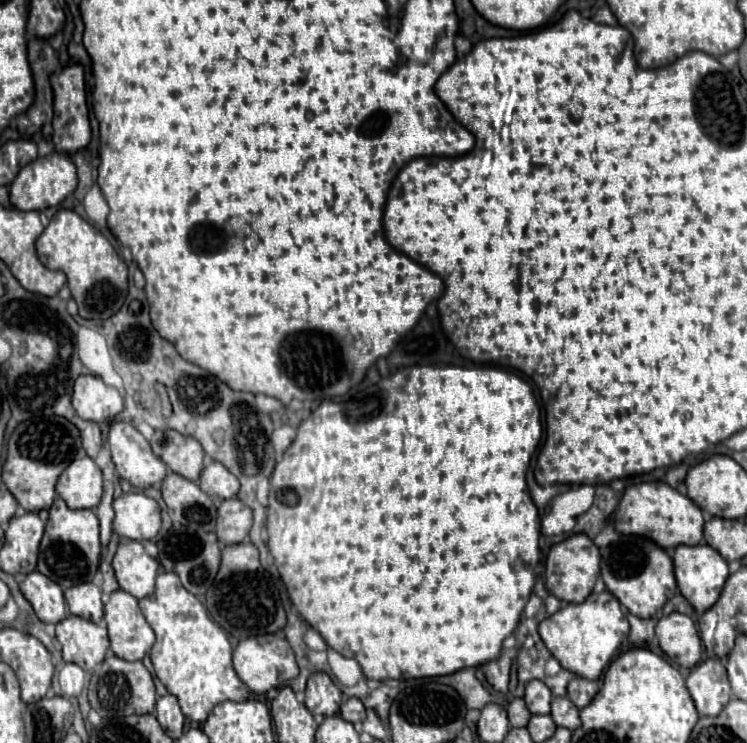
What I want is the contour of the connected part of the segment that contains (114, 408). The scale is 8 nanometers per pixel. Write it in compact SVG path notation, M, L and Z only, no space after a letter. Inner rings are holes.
M81 375L75 379L73 409L81 419L91 419L95 423L113 421L123 409L123 395L95 375Z

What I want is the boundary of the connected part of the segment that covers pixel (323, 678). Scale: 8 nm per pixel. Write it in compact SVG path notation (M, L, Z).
M319 671L307 679L305 705L313 715L317 717L337 715L339 703L341 703L341 691L327 673Z

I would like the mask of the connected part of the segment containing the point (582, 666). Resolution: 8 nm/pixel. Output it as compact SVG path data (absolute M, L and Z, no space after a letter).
M609 591L591 593L583 603L567 603L555 615L539 623L539 635L551 655L561 663L563 669L583 679L601 677L627 633L629 621L621 609L621 603Z

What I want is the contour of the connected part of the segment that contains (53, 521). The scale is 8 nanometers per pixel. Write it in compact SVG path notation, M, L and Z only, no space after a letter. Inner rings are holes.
M55 497L39 547L37 571L59 583L63 589L69 589L73 585L93 581L99 569L99 555L101 543L97 515L91 509L69 509L61 497Z

